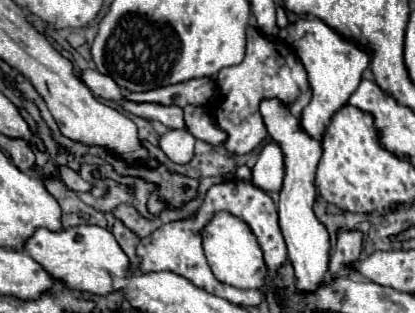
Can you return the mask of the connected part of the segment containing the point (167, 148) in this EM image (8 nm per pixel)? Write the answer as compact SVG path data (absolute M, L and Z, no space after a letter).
M170 129L160 135L160 149L174 163L188 163L194 155L194 137L186 129Z

